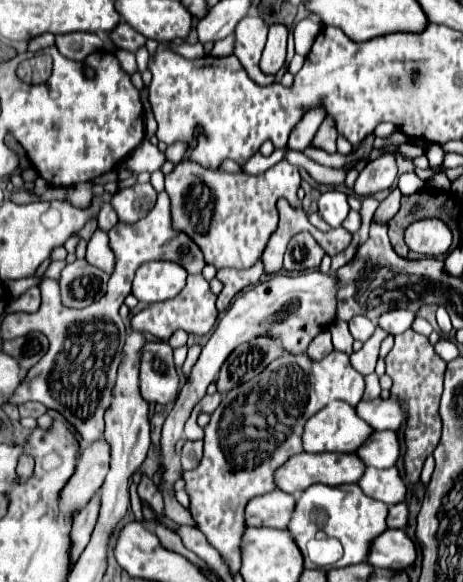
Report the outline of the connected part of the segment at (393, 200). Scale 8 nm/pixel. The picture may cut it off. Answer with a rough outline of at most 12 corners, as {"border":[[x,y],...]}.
{"border":[[393,187],[373,221],[387,223],[401,209],[401,191]]}

